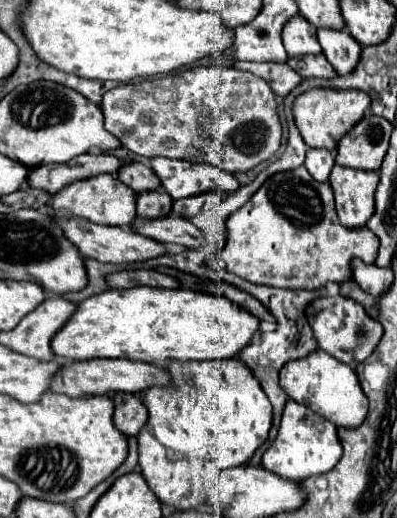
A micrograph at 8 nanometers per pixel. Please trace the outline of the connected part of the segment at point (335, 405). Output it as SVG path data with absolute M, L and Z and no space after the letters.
M315 349L303 359L289 361L279 371L281 387L283 391L297 403L307 405L317 415L329 419L337 427L359 427L367 415L367 397L361 391L359 379L355 375L355 369L347 363L337 361L329 353Z

